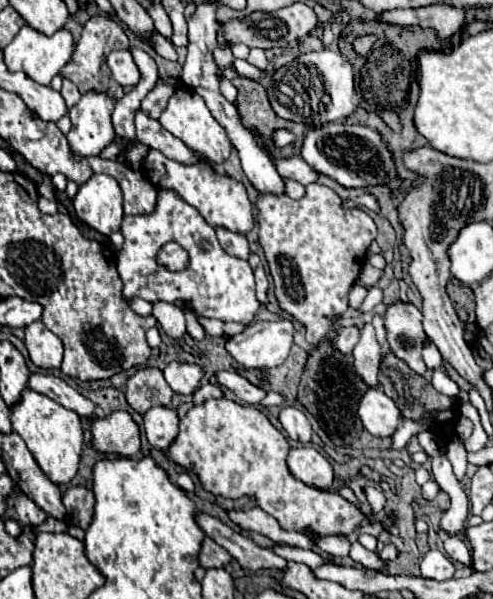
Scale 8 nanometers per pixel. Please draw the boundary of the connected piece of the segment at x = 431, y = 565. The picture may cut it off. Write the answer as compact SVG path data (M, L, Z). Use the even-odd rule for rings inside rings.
M429 550L421 558L421 576L431 580L449 580L455 574L453 562L439 550Z

